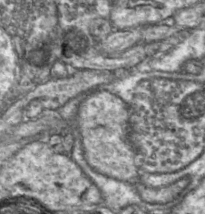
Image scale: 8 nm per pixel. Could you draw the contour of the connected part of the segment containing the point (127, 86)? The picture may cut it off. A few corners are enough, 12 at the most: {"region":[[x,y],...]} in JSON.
{"region":[[131,69],[104,89],[120,97],[127,105],[139,82],[166,78],[183,80],[180,72]]}

